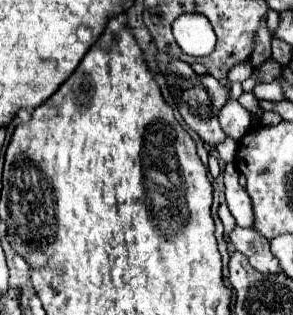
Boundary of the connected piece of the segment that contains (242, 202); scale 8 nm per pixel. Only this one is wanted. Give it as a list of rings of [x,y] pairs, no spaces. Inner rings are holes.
[[[234,162],[226,164],[224,186],[226,186],[226,204],[232,216],[236,218],[236,224],[250,228],[252,226],[252,204],[250,204],[246,190],[238,184],[238,170]]]

